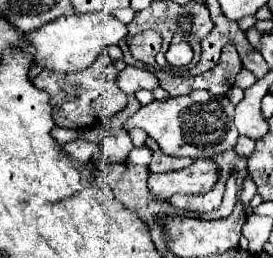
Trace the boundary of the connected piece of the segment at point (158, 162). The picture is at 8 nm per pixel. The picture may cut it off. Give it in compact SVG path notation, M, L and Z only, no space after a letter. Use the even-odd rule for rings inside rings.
M147 138L147 148L151 148L151 152L153 152L153 160L149 164L151 172L171 172L171 170L181 170L181 168L193 164L193 158L173 158L173 156L163 154L161 148L157 146L157 142L151 138Z

